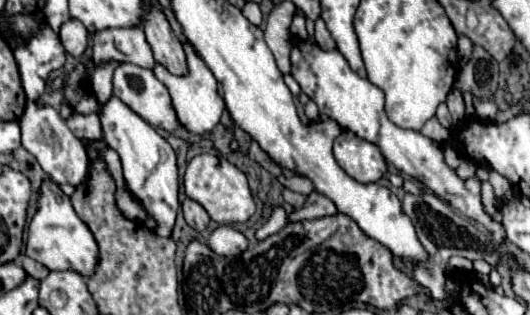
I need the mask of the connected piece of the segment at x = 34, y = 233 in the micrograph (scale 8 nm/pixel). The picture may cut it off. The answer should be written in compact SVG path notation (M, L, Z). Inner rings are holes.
M45 179L39 189L39 199L37 199L37 211L29 223L29 235L27 235L27 245L25 245L25 255L39 261L51 271L65 271L73 269L85 277L93 275L93 269L99 259L99 247L89 231L89 227L77 217L75 209L71 207L69 197L61 191L57 183L51 179Z

